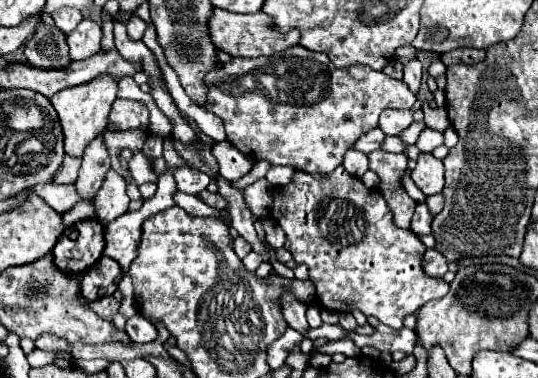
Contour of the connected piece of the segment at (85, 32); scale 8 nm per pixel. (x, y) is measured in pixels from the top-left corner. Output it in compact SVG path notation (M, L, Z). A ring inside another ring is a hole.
M84 19L82 23L78 23L78 27L74 31L68 33L68 47L70 47L70 59L78 61L78 59L86 59L94 53L98 53L102 41L102 29L96 21L92 19Z

